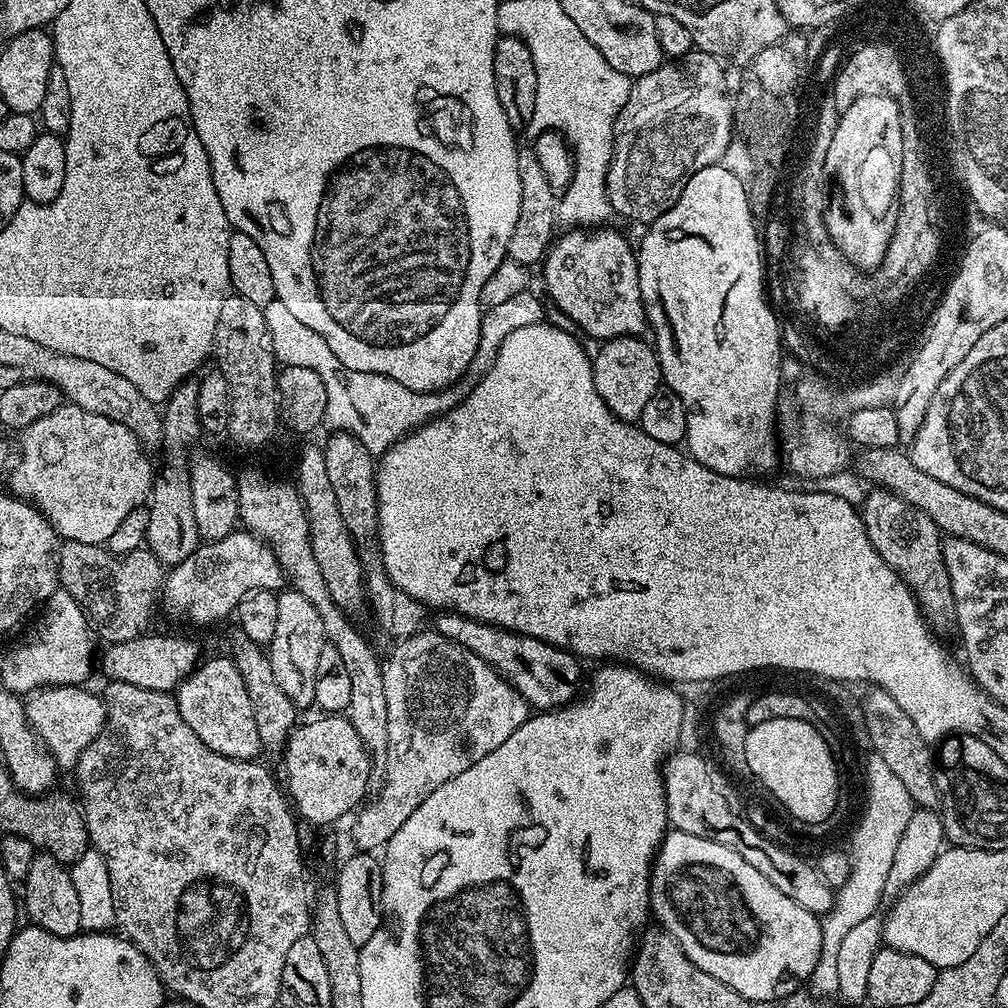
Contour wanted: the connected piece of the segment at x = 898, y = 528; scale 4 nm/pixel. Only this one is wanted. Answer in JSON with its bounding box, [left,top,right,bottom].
[859,487,956,633]

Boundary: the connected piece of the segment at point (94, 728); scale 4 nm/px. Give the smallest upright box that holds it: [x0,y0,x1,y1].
[24,684,106,769]

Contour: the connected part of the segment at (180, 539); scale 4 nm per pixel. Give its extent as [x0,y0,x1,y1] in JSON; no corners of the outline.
[146,378,202,566]

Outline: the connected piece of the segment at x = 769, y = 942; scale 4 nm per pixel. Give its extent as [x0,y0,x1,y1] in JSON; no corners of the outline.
[648,830,822,1002]

